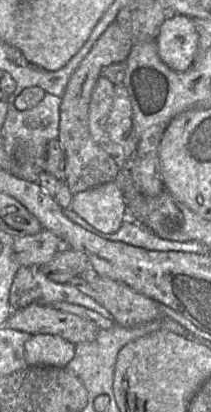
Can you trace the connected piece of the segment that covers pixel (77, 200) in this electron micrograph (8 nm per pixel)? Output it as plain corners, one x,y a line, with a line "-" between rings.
111,181
73,195
70,209
103,233
115,233
124,220
122,190

